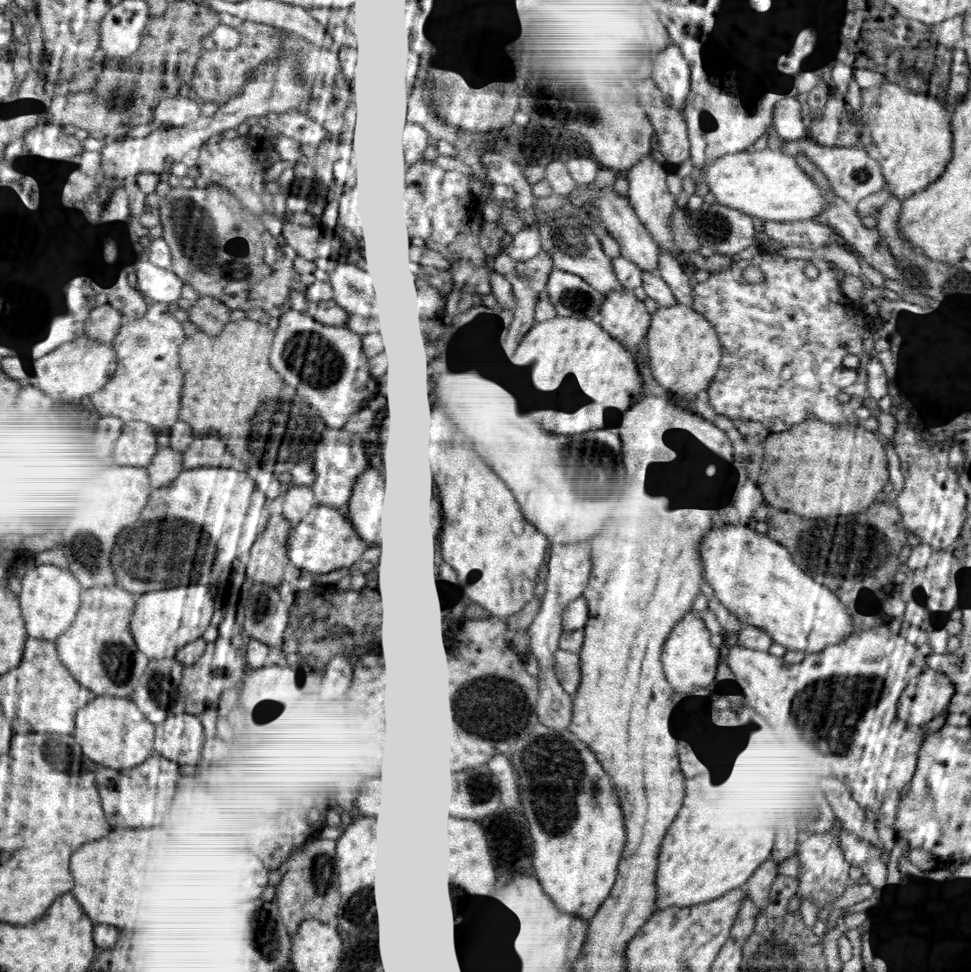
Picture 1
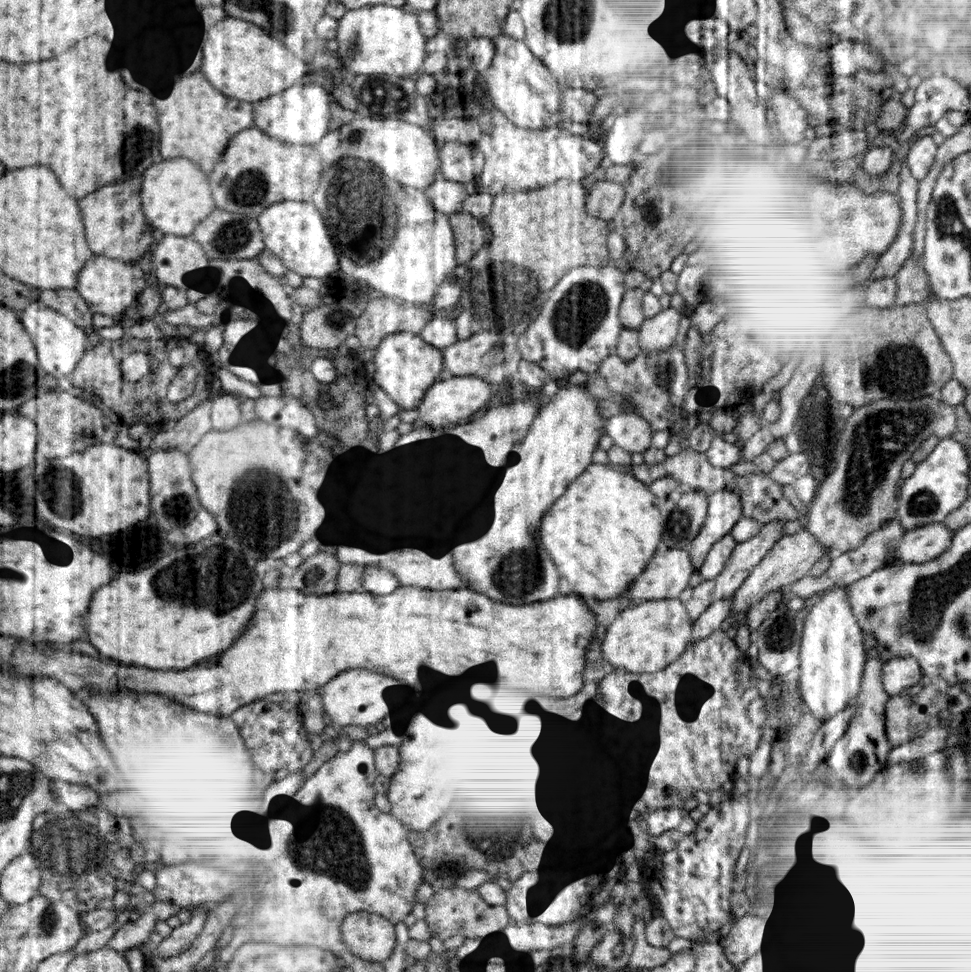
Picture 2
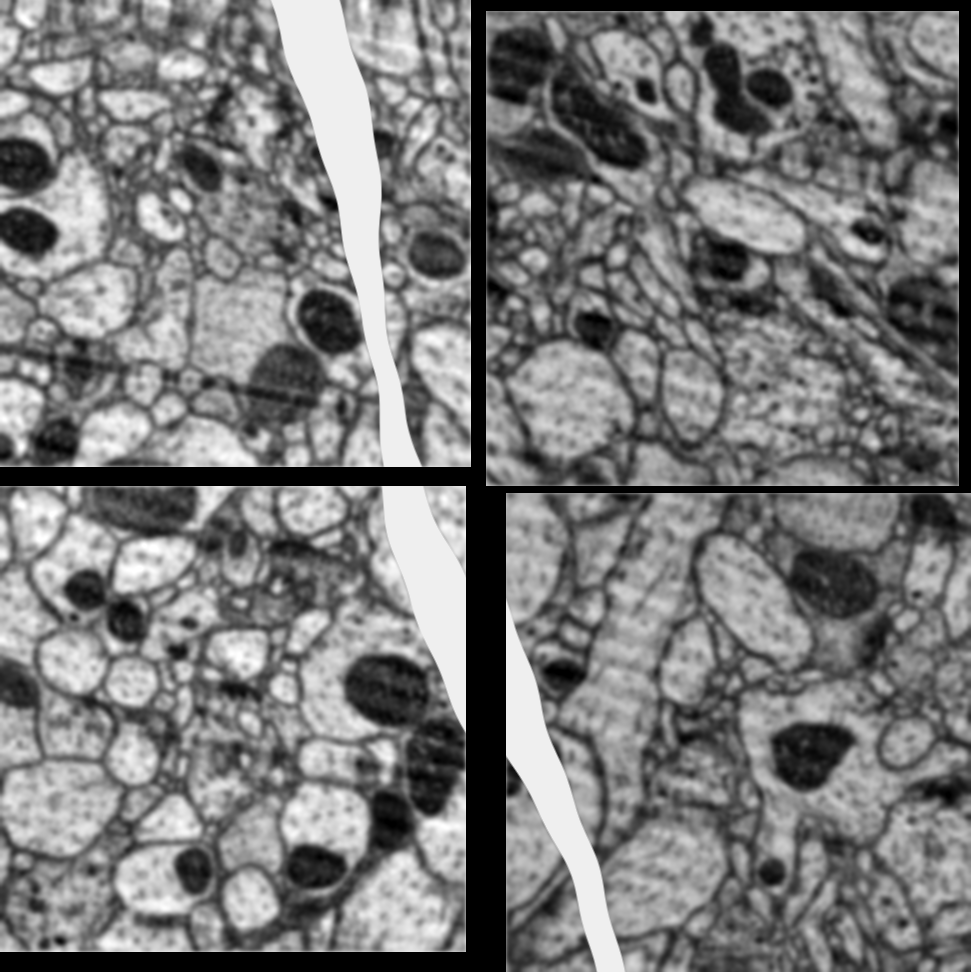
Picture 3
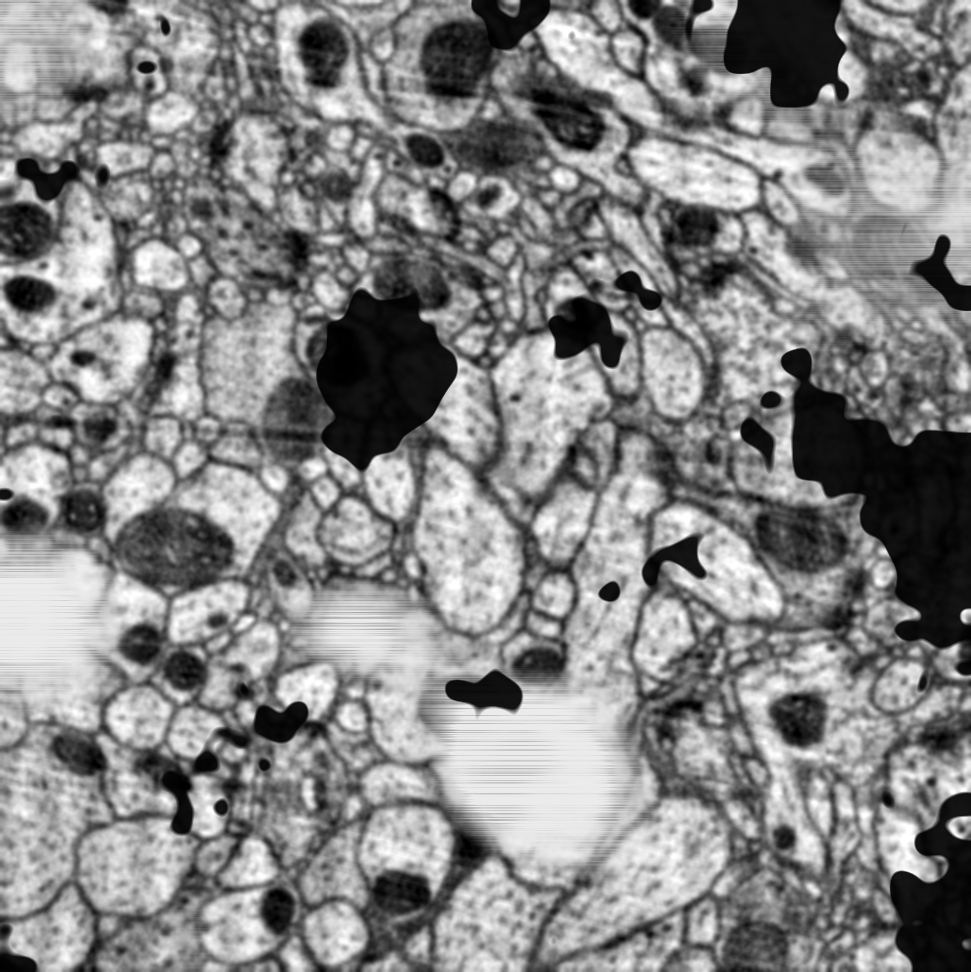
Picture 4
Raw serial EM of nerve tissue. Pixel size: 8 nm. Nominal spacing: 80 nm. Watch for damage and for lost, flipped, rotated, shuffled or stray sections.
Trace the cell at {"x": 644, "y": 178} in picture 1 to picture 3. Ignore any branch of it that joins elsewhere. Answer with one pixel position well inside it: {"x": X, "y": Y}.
{"x": 653, "y": 235}

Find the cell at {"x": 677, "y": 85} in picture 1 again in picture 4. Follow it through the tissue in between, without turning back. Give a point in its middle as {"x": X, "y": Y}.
{"x": 627, "y": 46}

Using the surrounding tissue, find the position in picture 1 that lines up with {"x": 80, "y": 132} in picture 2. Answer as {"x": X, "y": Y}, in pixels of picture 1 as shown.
{"x": 42, "y": 808}

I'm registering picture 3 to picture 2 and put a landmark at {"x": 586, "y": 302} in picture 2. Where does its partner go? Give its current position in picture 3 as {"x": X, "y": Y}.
{"x": 319, "y": 313}

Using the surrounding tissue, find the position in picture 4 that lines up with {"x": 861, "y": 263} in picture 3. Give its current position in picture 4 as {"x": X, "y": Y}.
{"x": 827, "y": 213}

